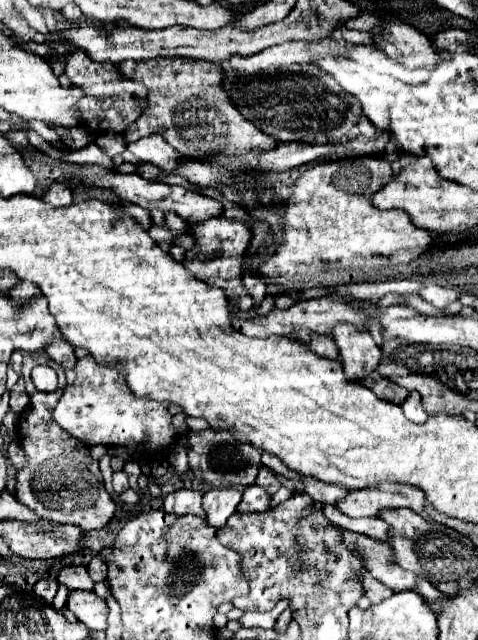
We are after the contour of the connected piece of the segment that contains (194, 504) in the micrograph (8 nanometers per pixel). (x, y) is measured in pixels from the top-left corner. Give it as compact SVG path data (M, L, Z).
M176 490L164 498L164 510L168 514L194 514L206 518L202 508L202 492L196 490Z

